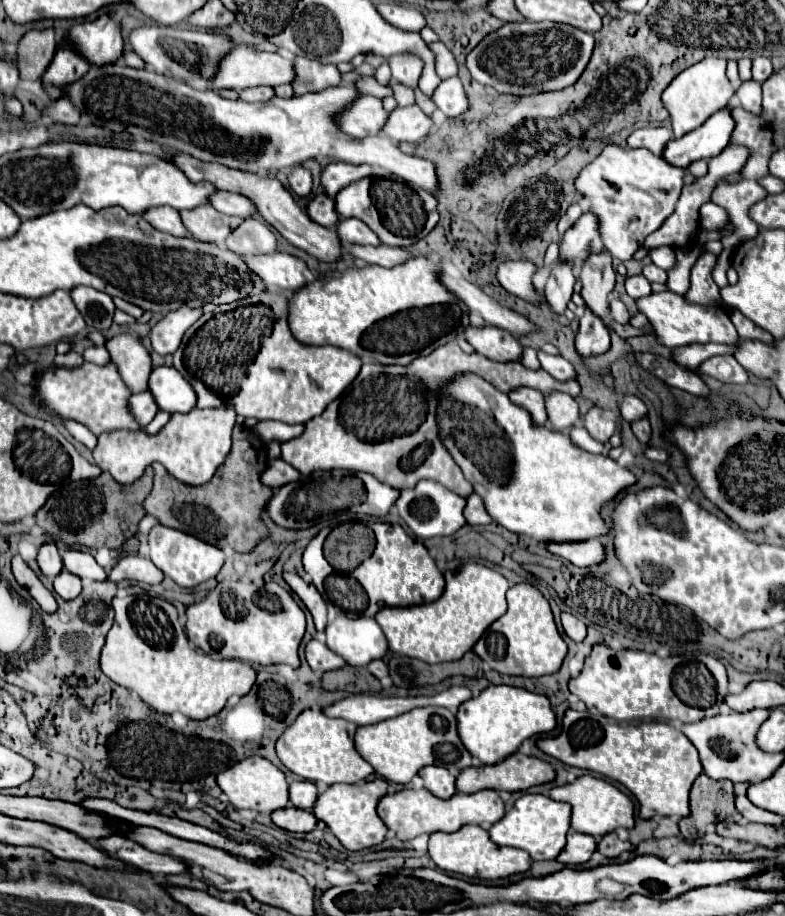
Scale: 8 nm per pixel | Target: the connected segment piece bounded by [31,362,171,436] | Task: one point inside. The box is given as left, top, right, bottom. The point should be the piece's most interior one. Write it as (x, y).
(100, 400)

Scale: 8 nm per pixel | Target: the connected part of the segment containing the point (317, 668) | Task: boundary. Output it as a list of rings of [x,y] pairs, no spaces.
[[[311,640],[307,642],[305,646],[305,658],[307,658],[307,664],[311,666],[311,670],[315,674],[325,674],[325,672],[331,672],[331,670],[339,670],[345,666],[345,662],[337,656],[335,658],[335,652],[331,652],[327,648],[327,644],[321,644],[317,640]]]

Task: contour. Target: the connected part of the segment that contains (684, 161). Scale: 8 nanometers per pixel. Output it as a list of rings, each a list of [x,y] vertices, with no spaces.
[[[725,106],[715,112],[703,126],[691,130],[683,138],[669,140],[663,158],[673,166],[687,168],[695,160],[717,156],[729,144],[733,130],[735,120],[731,116],[731,108]]]

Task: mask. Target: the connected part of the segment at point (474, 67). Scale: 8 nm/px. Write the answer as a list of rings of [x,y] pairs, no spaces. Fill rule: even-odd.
[[[509,22],[485,36],[467,56],[471,76],[501,94],[537,94],[575,84],[593,52],[593,36],[557,22]]]

